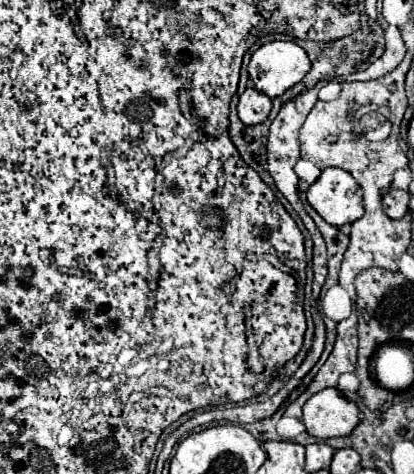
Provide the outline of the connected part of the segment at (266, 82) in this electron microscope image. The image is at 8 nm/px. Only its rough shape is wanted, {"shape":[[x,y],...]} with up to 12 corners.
{"shape":[[272,41],[252,53],[248,73],[270,99],[310,71],[294,41]]}

